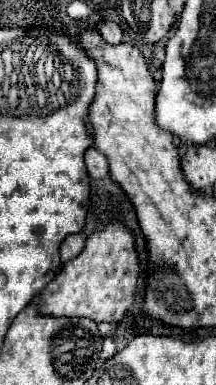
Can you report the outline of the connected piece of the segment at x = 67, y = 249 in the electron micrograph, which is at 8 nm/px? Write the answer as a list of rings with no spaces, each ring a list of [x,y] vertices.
[[[77,232],[77,234],[71,234],[69,238],[65,238],[65,242],[61,244],[61,260],[69,262],[75,256],[79,256],[79,252],[85,248],[85,240],[87,240],[85,232]]]

